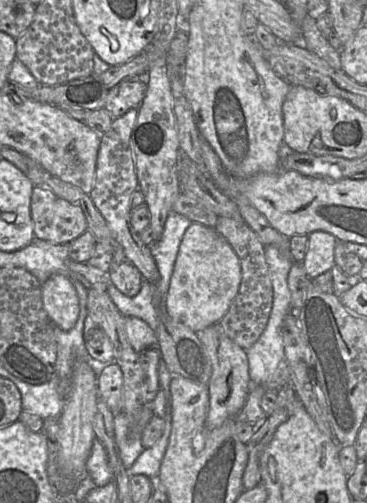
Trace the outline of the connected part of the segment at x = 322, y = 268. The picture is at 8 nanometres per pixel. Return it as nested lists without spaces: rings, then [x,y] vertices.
[[[324,231],[308,235],[307,251],[301,265],[310,279],[330,271],[335,265],[334,250],[338,239]]]

